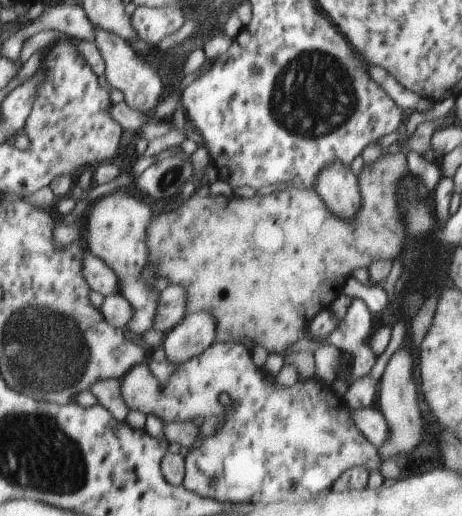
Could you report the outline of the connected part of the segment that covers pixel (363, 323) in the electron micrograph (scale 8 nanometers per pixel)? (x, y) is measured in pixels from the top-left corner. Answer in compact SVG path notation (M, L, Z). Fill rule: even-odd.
M354 297L346 316L339 320L338 328L325 338L326 343L334 344L345 358L352 360L346 369L337 374L350 385L356 379L366 376L377 360L369 342L366 342L372 336L373 315L362 299Z

